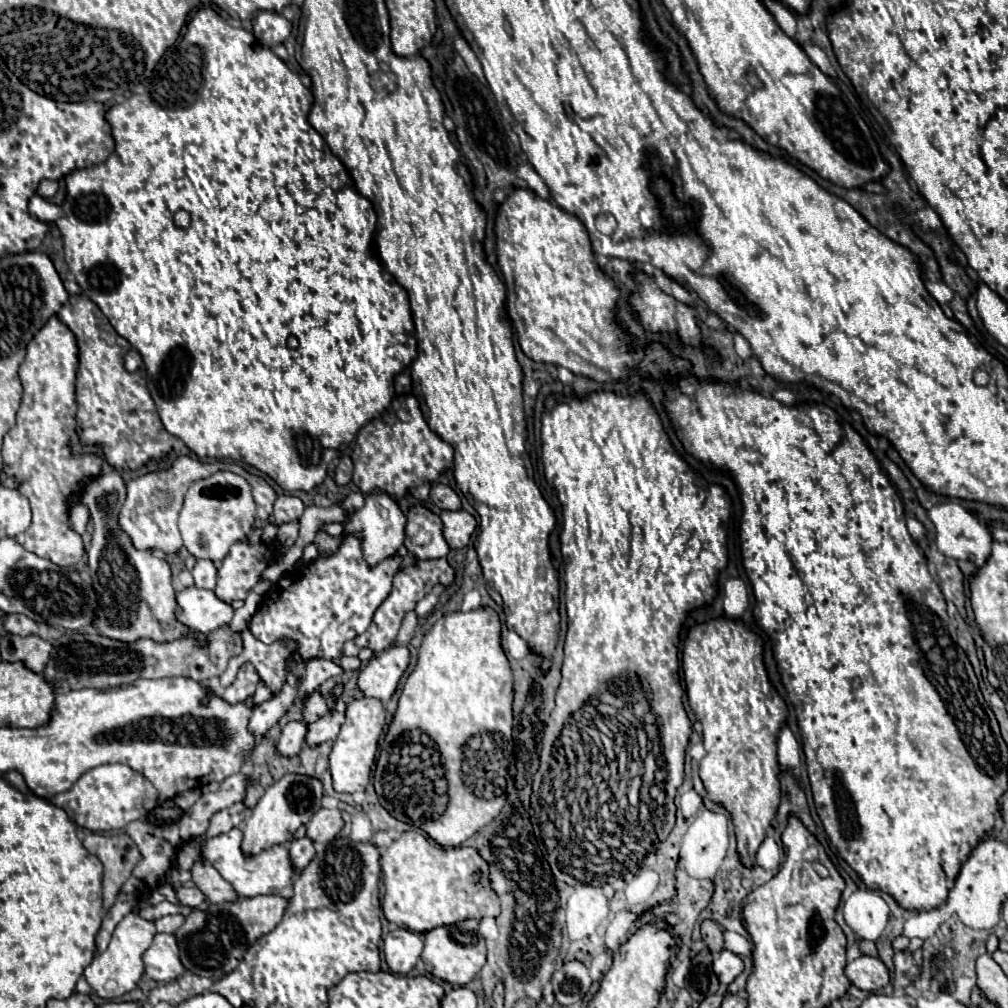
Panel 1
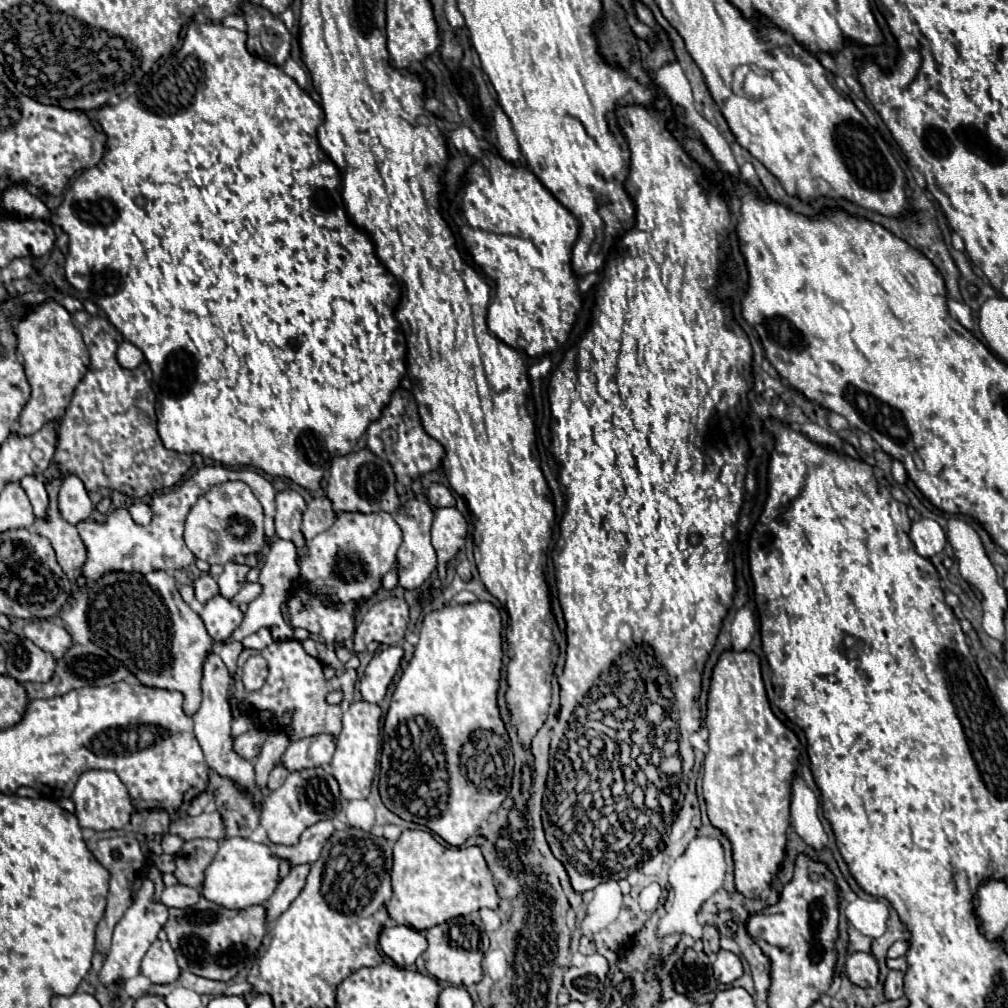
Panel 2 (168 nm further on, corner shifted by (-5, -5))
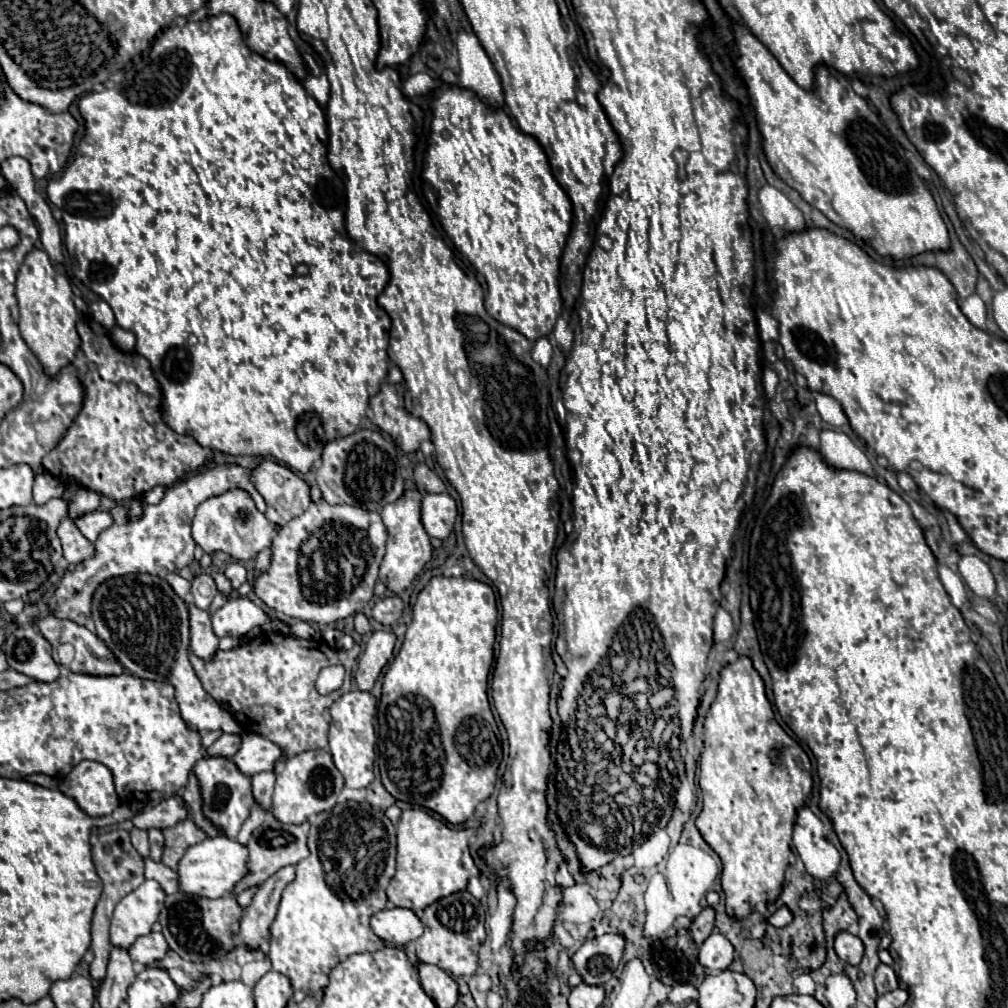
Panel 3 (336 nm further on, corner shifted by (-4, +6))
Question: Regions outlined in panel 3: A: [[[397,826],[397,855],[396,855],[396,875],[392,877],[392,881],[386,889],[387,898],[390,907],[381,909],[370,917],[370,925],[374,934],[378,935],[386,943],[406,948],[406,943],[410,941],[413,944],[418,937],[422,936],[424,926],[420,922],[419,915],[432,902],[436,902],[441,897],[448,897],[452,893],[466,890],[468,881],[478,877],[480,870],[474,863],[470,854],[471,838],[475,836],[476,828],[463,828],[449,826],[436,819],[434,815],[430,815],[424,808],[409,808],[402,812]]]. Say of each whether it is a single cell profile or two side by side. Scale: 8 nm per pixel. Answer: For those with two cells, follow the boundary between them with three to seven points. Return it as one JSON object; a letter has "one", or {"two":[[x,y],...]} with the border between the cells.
{"A":{"two":[[390,905],[410,908],[418,915]]}}

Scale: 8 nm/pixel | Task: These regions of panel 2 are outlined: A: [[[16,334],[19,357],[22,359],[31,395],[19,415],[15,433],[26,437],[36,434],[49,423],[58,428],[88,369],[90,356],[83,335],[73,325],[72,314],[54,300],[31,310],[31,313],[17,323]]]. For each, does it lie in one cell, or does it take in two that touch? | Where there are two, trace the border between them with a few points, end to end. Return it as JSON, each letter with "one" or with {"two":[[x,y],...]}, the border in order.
{"A":"one"}

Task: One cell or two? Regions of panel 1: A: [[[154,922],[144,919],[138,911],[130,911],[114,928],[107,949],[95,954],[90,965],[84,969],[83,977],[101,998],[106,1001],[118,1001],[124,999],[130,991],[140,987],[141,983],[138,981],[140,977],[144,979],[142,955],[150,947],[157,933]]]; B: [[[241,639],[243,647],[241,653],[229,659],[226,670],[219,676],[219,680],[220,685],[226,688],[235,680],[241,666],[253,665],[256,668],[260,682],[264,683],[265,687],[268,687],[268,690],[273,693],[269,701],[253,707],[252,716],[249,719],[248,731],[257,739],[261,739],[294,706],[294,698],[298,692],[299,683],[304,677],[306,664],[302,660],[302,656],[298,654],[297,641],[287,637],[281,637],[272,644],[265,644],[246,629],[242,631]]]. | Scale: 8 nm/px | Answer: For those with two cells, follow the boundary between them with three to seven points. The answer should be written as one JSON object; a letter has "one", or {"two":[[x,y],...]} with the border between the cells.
{"A":"one","B":{"two":[[298,683],[290,672],[286,676],[286,681],[279,692],[273,694]]}}

